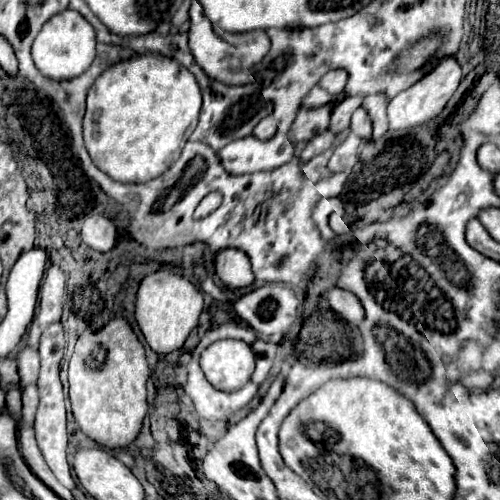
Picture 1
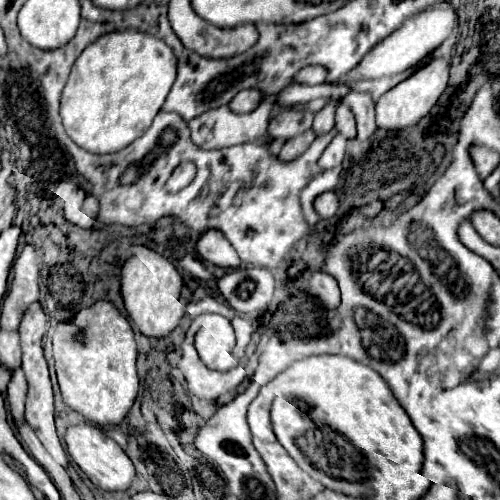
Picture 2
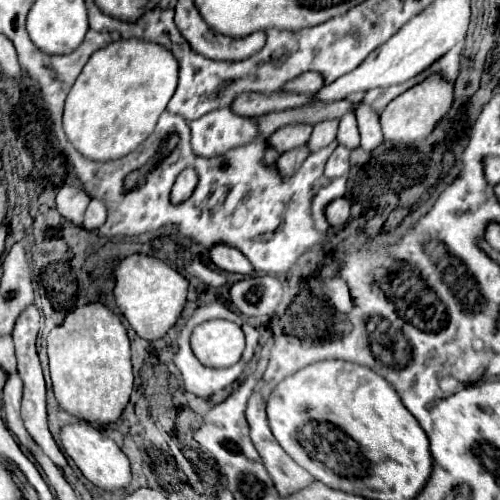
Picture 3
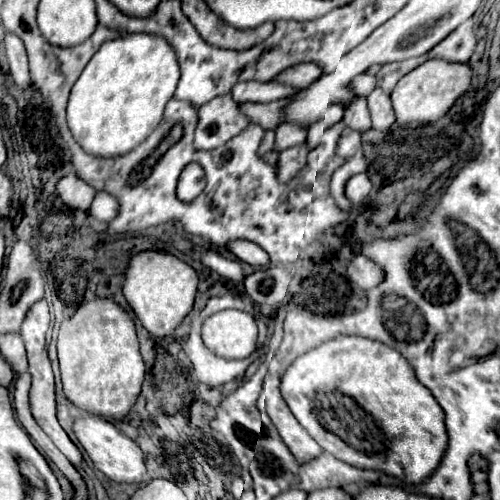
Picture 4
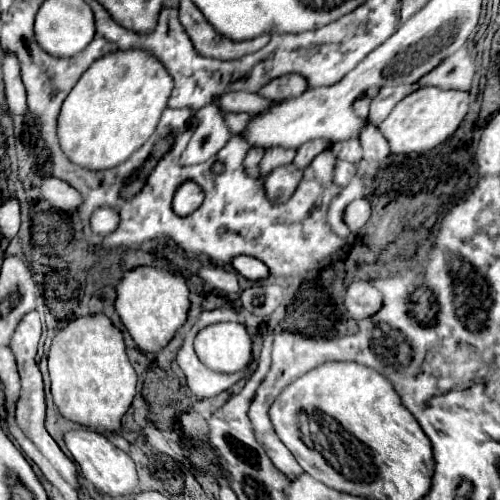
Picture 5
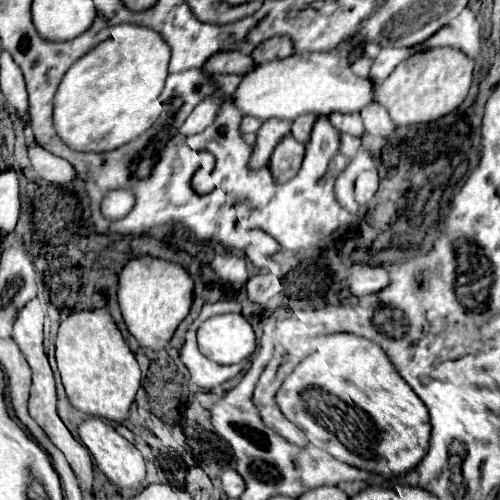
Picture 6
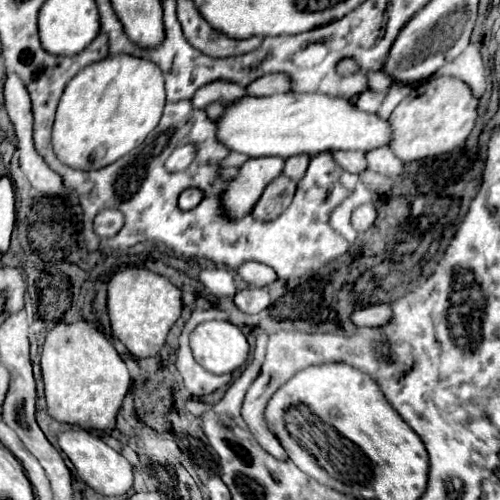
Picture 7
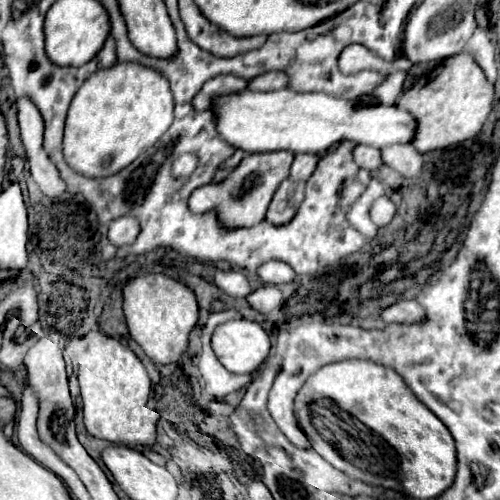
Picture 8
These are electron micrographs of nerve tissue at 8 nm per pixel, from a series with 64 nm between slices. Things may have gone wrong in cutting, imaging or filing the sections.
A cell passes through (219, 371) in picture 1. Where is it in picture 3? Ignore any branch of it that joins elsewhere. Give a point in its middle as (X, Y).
(219, 344)

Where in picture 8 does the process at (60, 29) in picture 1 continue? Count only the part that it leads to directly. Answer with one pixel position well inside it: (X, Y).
(76, 29)

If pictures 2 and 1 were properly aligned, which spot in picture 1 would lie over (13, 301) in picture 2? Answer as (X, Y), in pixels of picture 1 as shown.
(36, 326)

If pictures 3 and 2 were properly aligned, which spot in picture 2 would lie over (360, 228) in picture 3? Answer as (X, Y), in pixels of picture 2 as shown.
(354, 224)

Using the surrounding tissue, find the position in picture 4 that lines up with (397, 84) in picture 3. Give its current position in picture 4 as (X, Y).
(407, 58)

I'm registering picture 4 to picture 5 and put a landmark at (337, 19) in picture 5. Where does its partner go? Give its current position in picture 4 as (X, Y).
(343, 7)

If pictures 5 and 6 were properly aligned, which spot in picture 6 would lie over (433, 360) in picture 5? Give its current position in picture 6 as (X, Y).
(431, 333)

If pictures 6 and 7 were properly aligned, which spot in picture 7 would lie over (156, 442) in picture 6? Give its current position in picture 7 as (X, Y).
(142, 447)

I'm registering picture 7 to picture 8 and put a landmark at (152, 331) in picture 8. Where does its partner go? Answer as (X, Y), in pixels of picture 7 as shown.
(133, 329)

